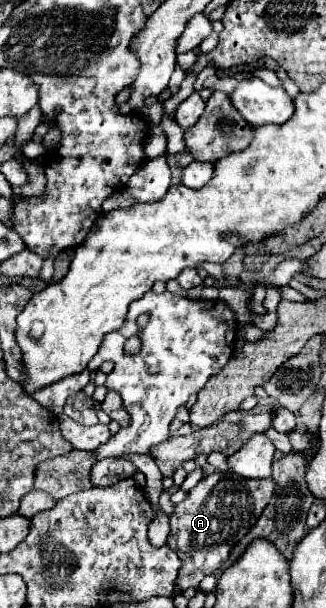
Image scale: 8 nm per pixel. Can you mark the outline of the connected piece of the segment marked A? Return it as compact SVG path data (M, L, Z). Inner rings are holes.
M215 473L215 477L201 479L197 487L189 491L189 497L175 507L175 515L171 515L167 545L183 559L177 589L199 587L205 575L215 573L229 559L237 541L253 527L253 521L257 523L273 493L275 481L271 477L243 479L235 473Z

